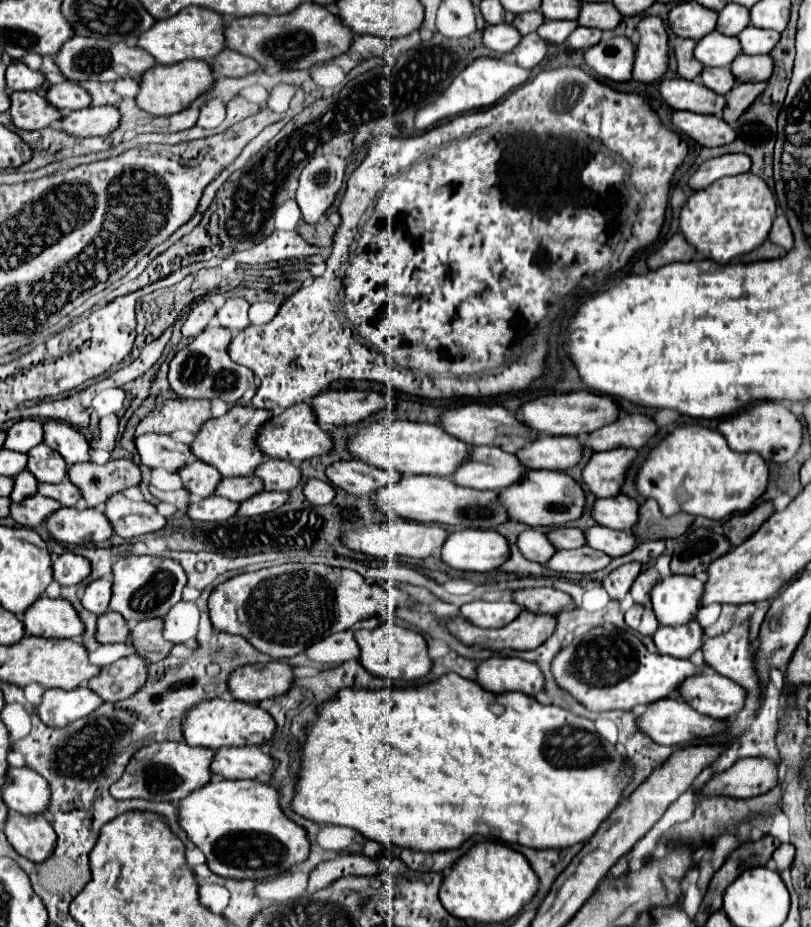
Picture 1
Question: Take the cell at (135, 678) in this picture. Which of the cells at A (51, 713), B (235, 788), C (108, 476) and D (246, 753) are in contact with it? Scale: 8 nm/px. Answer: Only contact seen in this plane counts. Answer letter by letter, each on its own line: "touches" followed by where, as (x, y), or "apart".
A: touches (95, 692)
B: apart
C: apart
D: apart

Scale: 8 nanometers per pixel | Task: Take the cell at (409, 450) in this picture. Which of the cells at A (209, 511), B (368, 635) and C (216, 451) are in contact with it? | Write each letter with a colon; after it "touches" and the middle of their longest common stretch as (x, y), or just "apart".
A: apart
B: apart
C: apart

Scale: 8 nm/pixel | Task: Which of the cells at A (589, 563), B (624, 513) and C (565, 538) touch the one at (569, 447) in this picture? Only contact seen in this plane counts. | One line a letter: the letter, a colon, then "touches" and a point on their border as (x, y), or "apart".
A: apart
B: apart
C: apart

